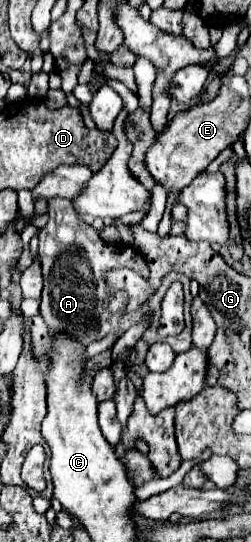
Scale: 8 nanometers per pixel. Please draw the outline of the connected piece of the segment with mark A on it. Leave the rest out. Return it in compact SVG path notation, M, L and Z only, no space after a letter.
M65 198L49 200L49 220L39 230L39 260L41 260L41 266L43 266L43 278L45 278L45 288L43 288L43 296L41 296L39 314L43 316L43 320L47 322L51 332L65 330L65 332L77 336L79 342L89 346L91 342L103 338L103 334L109 334L109 332L115 332L115 330L125 332L127 328L137 324L147 310L155 312L155 308L161 306L161 300L163 300L167 288L173 282L181 282L184 290L185 330L181 334L177 334L177 336L163 338L163 336L157 336L157 324L155 324L155 326L151 326L145 332L143 338L149 344L167 340L177 354L191 348L190 309L193 299L190 293L191 279L183 276L183 274L177 274L177 272L167 274L163 278L161 288L155 292L155 296L151 296L135 312L123 314L121 308L117 308L111 300L105 302L105 280L103 280L103 274L107 270L111 270L111 268L133 268L143 278L149 278L147 262L135 248L131 248L127 244L113 244L113 246L105 244L101 240L101 236L95 232L93 226L81 224L77 220L77 212L73 210L73 204L69 200L65 200Z

